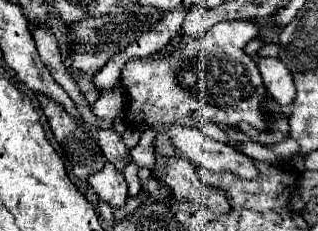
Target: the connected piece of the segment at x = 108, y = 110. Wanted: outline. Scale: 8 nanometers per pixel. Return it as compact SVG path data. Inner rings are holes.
M114 89L108 93L100 93L98 101L92 105L92 113L100 121L114 121L120 115L122 105L124 105L124 93L122 89Z

